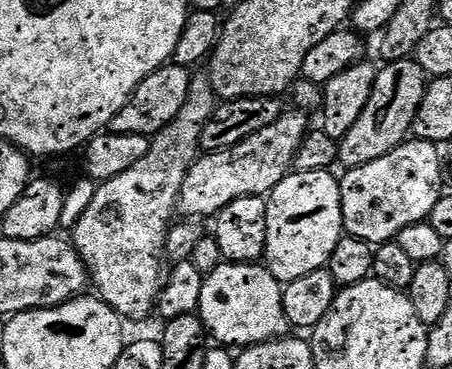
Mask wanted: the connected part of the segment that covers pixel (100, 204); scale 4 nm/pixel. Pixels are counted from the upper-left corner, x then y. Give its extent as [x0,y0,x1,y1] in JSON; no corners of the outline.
[71,76,217,321]

